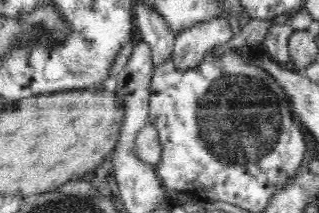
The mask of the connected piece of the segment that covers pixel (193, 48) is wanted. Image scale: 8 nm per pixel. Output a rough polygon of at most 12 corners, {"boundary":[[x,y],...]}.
{"boundary":[[225,17],[177,33],[175,68],[201,67],[233,37]]}

